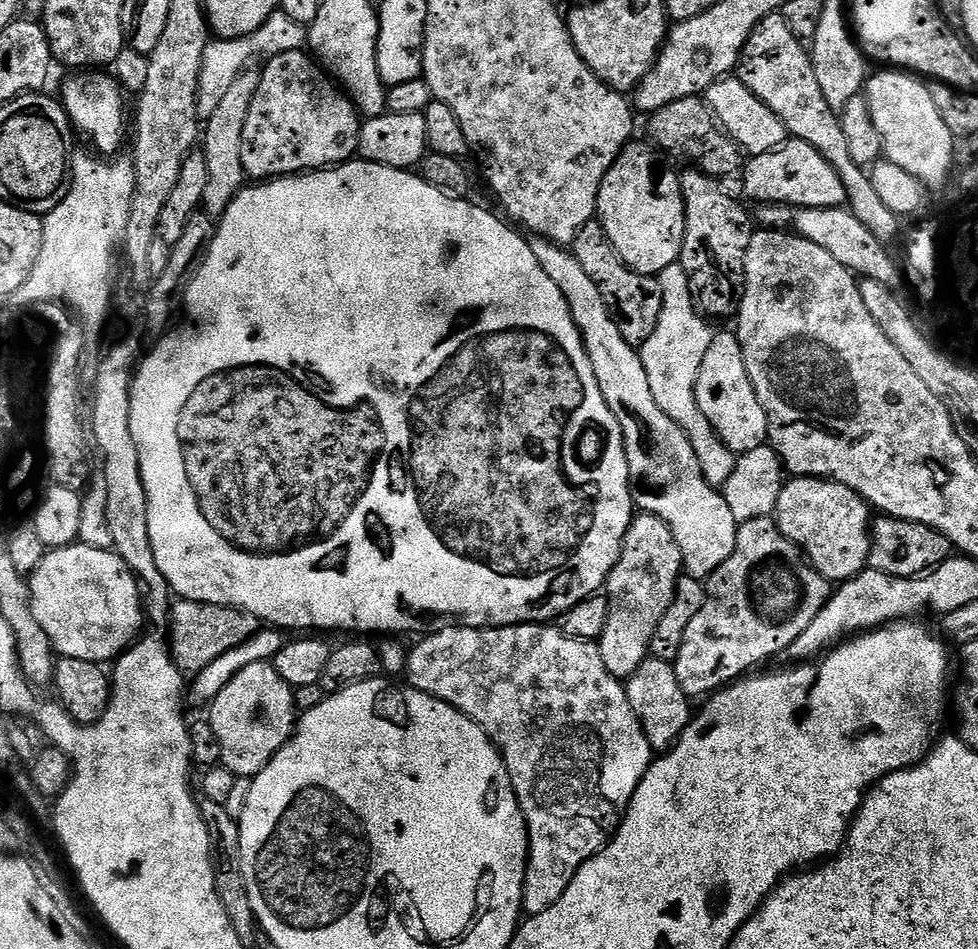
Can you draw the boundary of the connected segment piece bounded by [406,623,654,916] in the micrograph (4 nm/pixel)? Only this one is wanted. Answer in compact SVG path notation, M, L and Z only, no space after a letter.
M547 623L509 624L507 628L444 627L436 630L441 632L436 632L433 636L425 635L423 637L425 640L416 649L408 652L407 683L454 706L459 712L478 722L478 726L482 726L482 730L486 730L486 734L496 744L496 749L504 755L520 809L523 810L524 820L528 823L528 869L524 879L524 912L528 916L537 916L542 914L542 910L550 910L550 906L554 906L554 902L558 902L558 898L566 894L566 886L570 886L574 874L578 874L580 867L612 839L616 829L620 827L620 821L624 819L628 803L634 798L634 790L638 790L646 770L653 762L654 751L627 700L625 685L615 680L610 670L606 670L606 662L602 662L599 643L576 640L572 636L567 636L559 627L549 626Z

